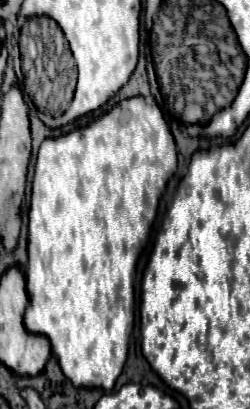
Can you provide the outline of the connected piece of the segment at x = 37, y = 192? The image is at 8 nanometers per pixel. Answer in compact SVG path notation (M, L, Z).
M134 96L128 100L118 102L110 112L102 114L98 120L84 128L76 128L68 134L58 138L46 138L38 150L36 158L36 172L32 180L32 200L30 200L30 214L28 214L28 270L26 270L26 284L28 284L28 298L30 304L24 314L24 326L34 334L44 334L52 342L52 352L56 354L62 372L74 386L84 388L104 388L112 390L116 378L122 372L122 366L128 356L128 340L134 324L134 270L136 270L136 252L142 252L144 240L148 240L148 232L156 218L156 208L160 196L166 188L166 182L178 168L176 158L176 144L174 136L168 128L168 122L156 104L148 104L144 96Z

